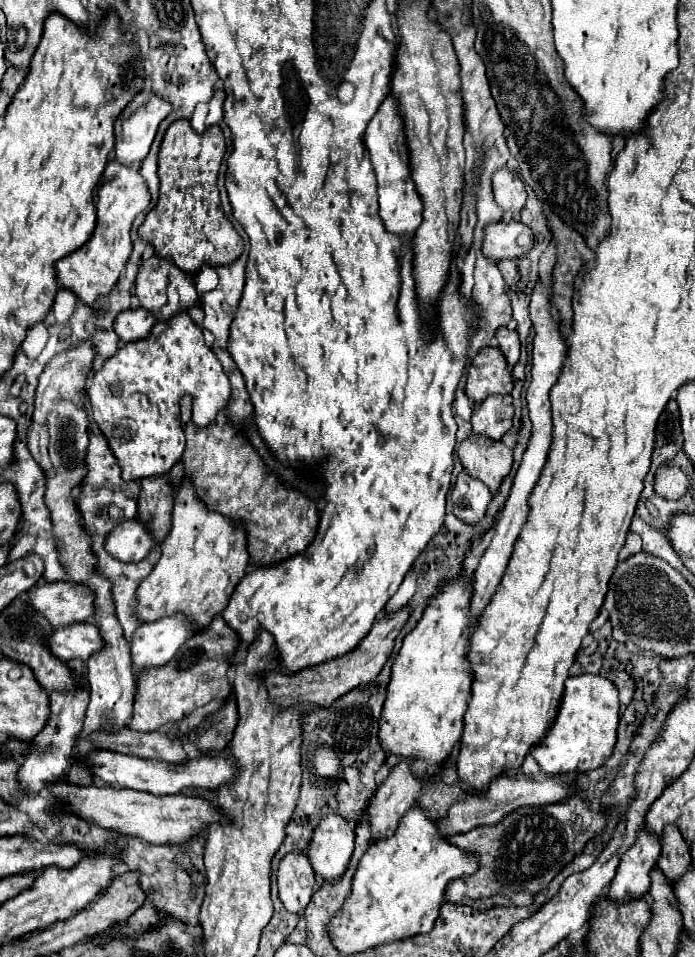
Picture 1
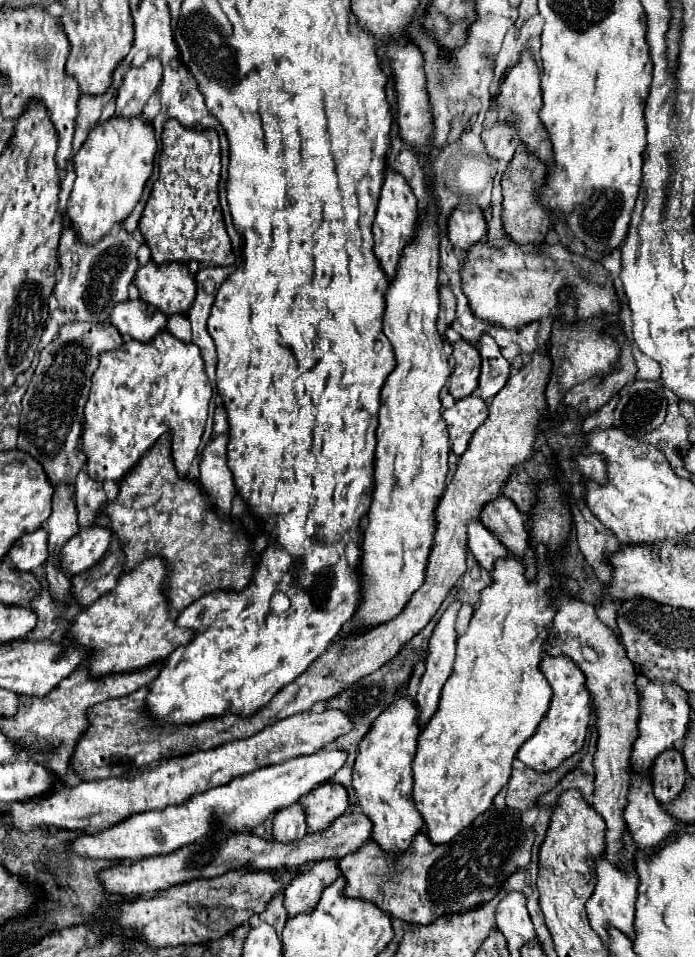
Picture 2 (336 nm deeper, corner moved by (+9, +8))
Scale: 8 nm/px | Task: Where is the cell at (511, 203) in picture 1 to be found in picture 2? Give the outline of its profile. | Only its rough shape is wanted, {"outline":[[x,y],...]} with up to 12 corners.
{"outline":[[496,122],[482,132],[488,154],[510,164],[520,144],[512,124]]}

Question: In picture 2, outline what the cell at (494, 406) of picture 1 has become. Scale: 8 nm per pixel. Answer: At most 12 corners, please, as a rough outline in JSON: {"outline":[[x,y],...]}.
{"outline":[[480,394],[444,410],[450,446],[464,454],[470,436],[486,420]]}

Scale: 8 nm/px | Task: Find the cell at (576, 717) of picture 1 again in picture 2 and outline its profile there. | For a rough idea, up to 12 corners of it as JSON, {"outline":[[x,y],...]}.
{"outline":[[568,656],[540,670],[554,694],[518,760],[550,772],[584,746],[592,706]]}

